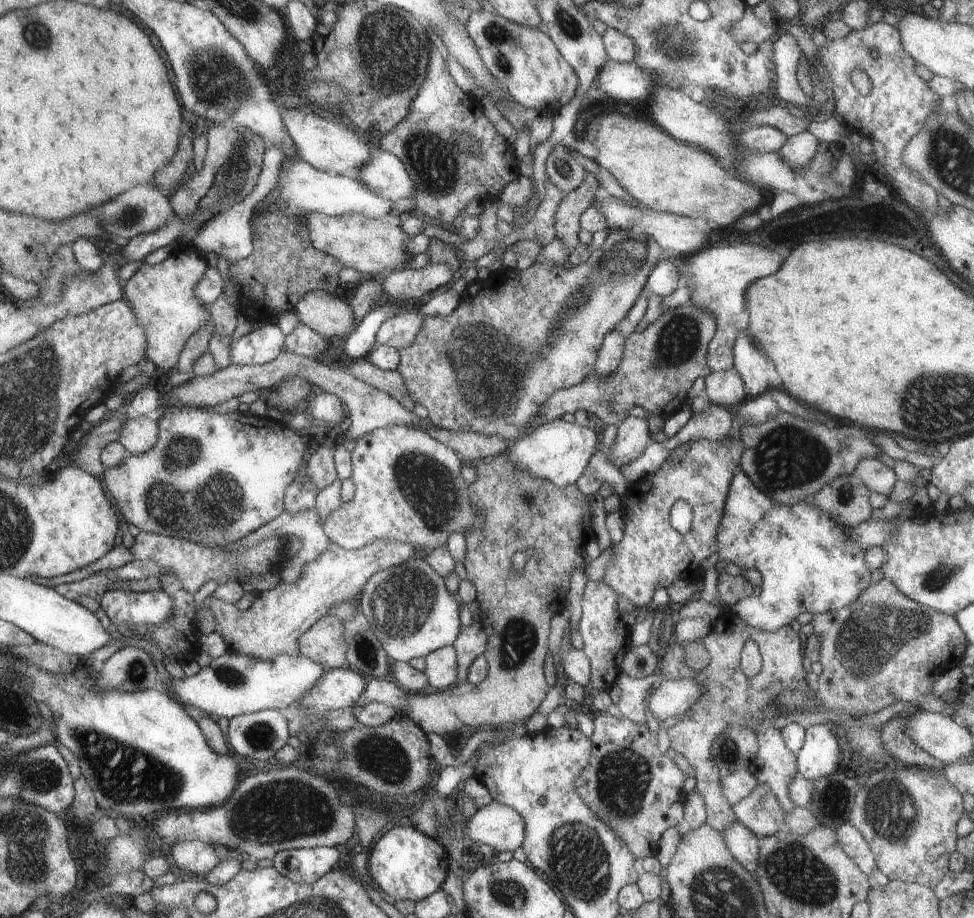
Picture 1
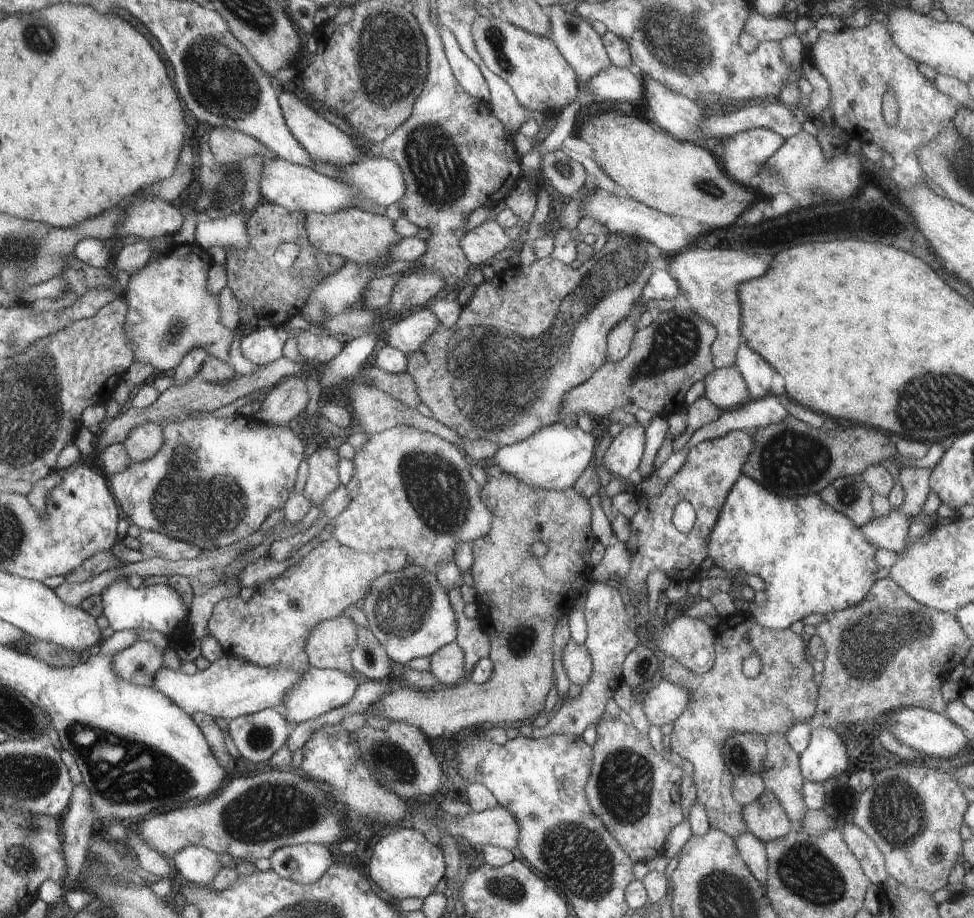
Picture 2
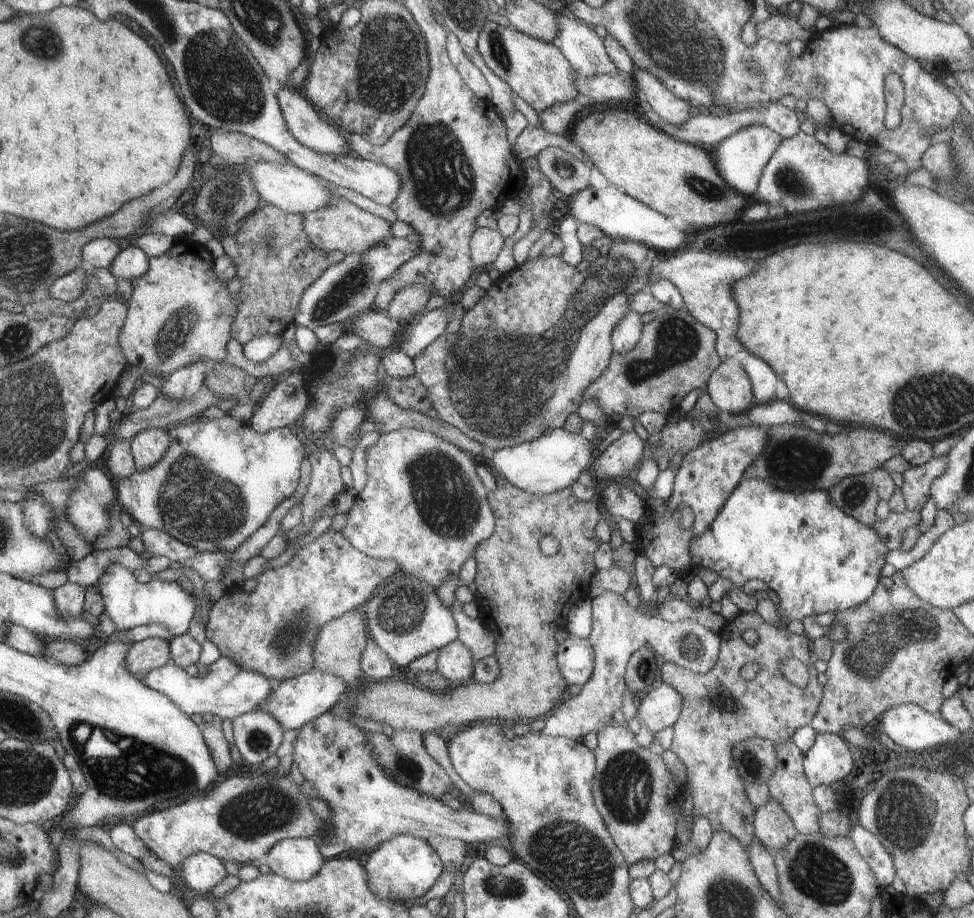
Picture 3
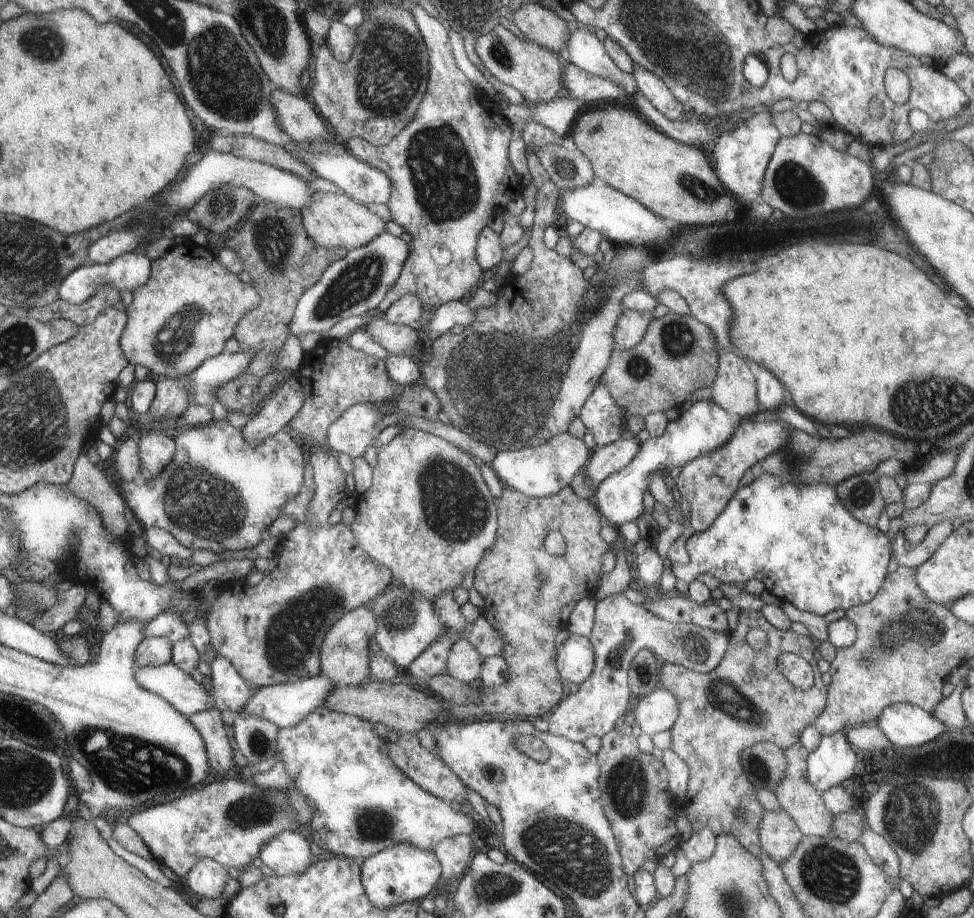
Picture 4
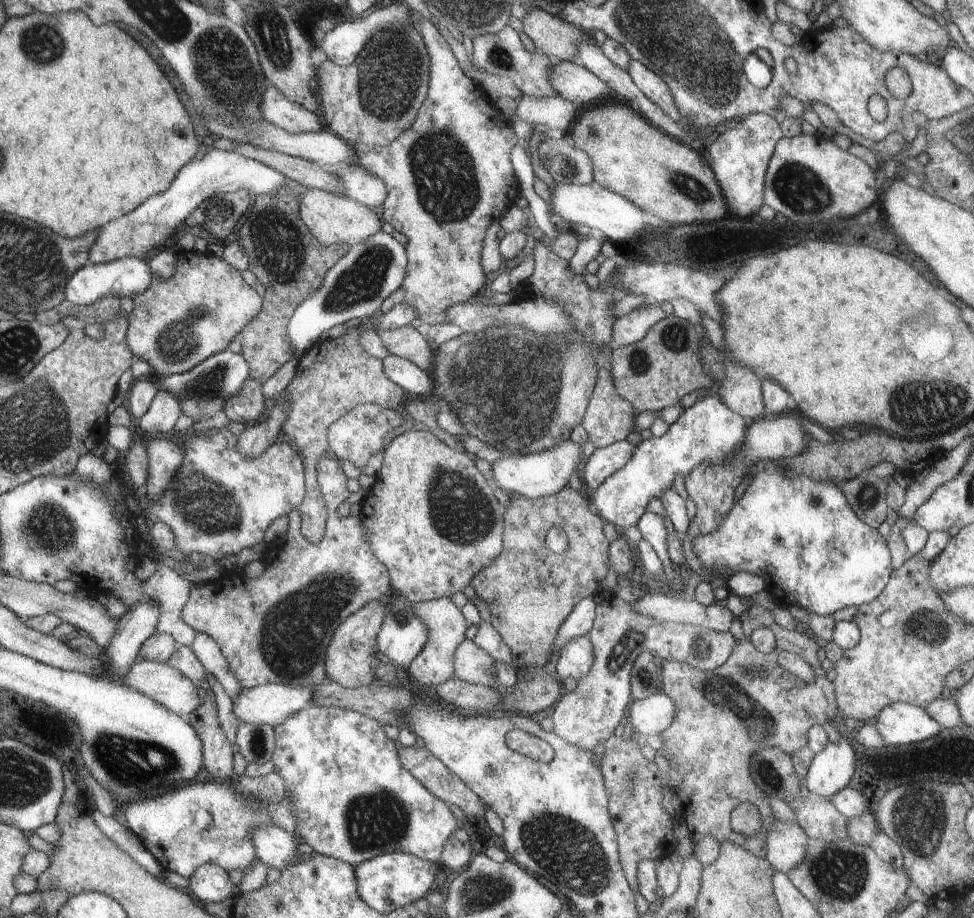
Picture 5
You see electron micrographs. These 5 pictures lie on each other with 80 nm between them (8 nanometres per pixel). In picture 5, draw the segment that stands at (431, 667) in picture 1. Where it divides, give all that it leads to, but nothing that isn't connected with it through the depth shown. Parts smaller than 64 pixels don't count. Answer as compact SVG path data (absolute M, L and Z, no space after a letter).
M465 639L454 652L455 678L479 686L501 687L494 676L494 660L473 640Z

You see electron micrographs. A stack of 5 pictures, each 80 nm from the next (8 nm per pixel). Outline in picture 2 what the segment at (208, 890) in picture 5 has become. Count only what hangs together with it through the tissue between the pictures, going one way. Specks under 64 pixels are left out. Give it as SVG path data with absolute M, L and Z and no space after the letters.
M193 845L182 848L182 850L180 850L173 859L174 866L176 867L176 874L180 875L184 882L192 882L192 884L198 884L198 886L208 886L209 888L212 887L216 874L220 872L221 868L223 868L220 858L218 858L218 854L216 854L216 852Z

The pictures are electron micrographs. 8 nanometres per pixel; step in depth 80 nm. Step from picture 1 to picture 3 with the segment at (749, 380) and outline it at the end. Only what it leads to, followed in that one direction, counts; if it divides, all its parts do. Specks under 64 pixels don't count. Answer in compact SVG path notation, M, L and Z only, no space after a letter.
M746 349L740 354L740 360L751 382L756 403L766 404L770 400L777 399L778 376L772 367L762 359L748 353Z

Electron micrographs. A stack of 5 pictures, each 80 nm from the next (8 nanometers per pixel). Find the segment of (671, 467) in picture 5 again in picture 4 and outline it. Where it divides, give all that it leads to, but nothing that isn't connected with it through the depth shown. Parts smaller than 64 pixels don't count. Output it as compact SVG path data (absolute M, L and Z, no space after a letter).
M699 402L692 404L688 410L681 412L681 416L670 421L666 431L660 438L649 438L641 444L640 452L622 471L608 476L598 487L593 488L592 498L595 500L595 508L607 523L620 526L626 522L634 522L644 514L643 497L648 490L648 478L650 474L662 474L671 468L683 468L690 460L698 458L716 450L718 446L726 444L730 436L736 430L736 422L731 415L712 402Z

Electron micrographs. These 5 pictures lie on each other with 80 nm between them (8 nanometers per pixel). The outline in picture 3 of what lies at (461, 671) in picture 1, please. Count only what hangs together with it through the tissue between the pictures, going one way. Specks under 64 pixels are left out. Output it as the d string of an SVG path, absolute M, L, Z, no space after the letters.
M455 600L449 608L456 618L457 628L460 630L458 640L472 652L472 660L478 662L485 657L490 657L496 652L496 638L491 625L486 626L481 618L470 618L462 610L464 604Z

